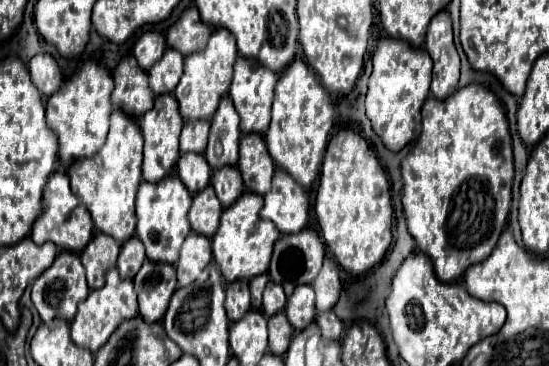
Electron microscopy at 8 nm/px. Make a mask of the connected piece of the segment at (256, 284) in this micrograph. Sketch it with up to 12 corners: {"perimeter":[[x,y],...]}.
{"perimeter":[[267,275],[253,277],[251,285],[251,307],[261,309]]}

